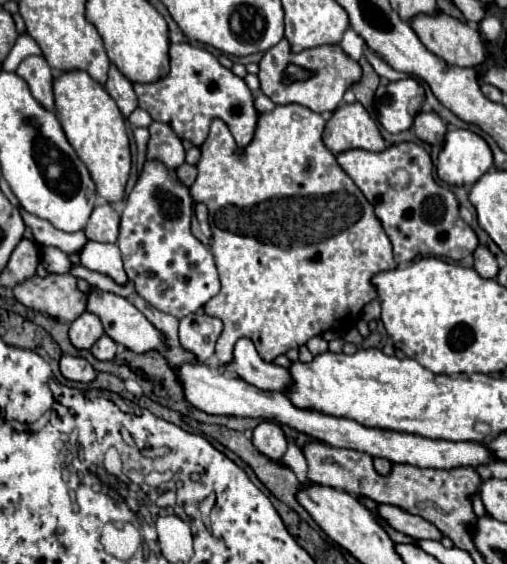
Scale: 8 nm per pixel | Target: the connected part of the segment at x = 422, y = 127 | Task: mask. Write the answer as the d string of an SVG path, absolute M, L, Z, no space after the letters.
M421 112L415 116L415 124L413 124L415 136L427 144L441 144L447 132L445 122L435 114L435 112Z

